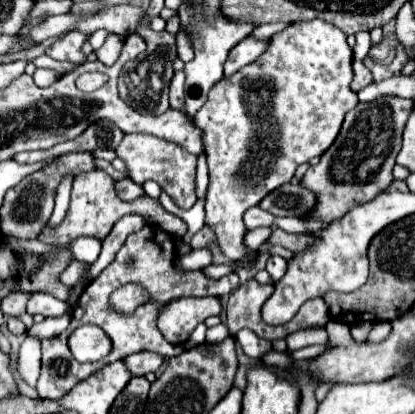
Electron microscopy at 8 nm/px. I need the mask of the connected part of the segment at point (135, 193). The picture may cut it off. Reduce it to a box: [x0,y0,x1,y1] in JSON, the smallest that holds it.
[115,134,197,210]

